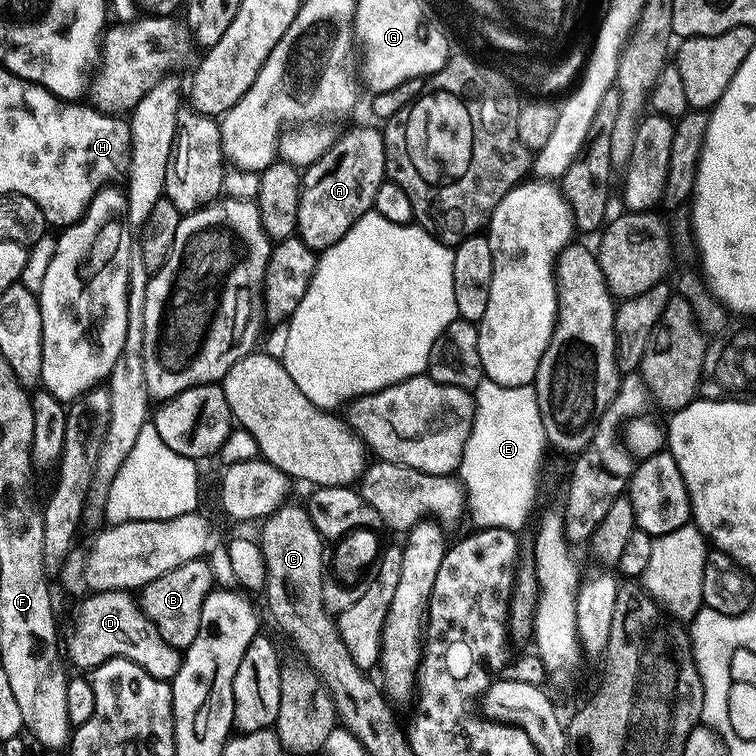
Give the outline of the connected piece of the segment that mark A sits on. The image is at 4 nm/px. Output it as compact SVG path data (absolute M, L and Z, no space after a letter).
M352 128L345 136L341 135L313 164L303 169L299 194L298 222L296 234L309 249L321 252L328 249L345 236L346 230L354 222L373 209L375 205L378 186L385 183L384 147L386 140L382 137L379 128Z

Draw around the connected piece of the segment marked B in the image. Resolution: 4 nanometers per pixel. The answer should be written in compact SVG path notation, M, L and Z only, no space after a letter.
M207 559L191 560L166 574L162 578L154 578L142 589L142 607L146 615L156 623L162 638L170 642L170 646L181 650L188 648L190 642L200 629L200 607L208 593L213 591L214 583L211 566Z

